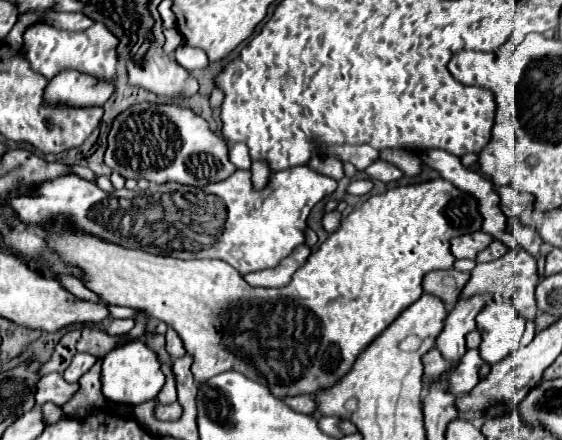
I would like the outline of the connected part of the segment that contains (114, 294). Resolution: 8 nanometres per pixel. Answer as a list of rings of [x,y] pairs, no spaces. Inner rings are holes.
[[[434,179],[434,181],[428,181],[428,183],[418,183],[418,185],[408,185],[408,187],[396,187],[396,189],[390,189],[382,195],[372,195],[368,201],[364,201],[362,207],[354,209],[344,221],[342,225],[332,233],[328,235],[328,239],[316,249],[312,251],[312,255],[308,257],[308,261],[294,273],[292,281],[286,285],[286,287],[280,287],[280,289],[262,289],[262,287],[250,287],[242,275],[230,267],[228,263],[220,261],[220,259],[194,259],[194,261],[182,261],[182,259],[172,259],[172,257],[162,257],[162,255],[152,255],[152,253],[146,253],[146,251],[136,251],[136,249],[126,249],[122,245],[116,245],[116,243],[110,243],[110,241],[104,241],[96,235],[88,235],[88,233],[82,233],[80,229],[76,229],[68,217],[56,217],[50,225],[46,225],[44,229],[38,229],[38,233],[48,241],[48,245],[52,245],[52,249],[56,249],[56,253],[60,253],[60,257],[64,257],[64,261],[68,261],[68,265],[80,265],[80,269],[84,269],[84,277],[82,283],[94,291],[100,299],[104,299],[104,303],[108,305],[122,305],[122,307],[134,307],[134,309],[142,309],[146,311],[150,317],[154,319],[160,319],[164,321],[168,327],[172,327],[180,339],[184,341],[184,347],[186,351],[194,357],[194,363],[192,363],[192,373],[194,373],[194,379],[198,383],[204,383],[208,381],[210,377],[218,375],[218,373],[224,373],[224,371],[238,371],[242,375],[246,375],[248,379],[254,379],[254,381],[260,381],[262,385],[266,385],[276,397],[284,399],[284,397],[296,397],[296,395],[316,395],[316,391],[322,391],[322,389],[330,389],[332,385],[336,385],[336,381],[340,381],[348,371],[350,367],[354,365],[356,357],[408,307],[412,305],[420,295],[422,295],[422,279],[426,273],[434,271],[434,269],[452,269],[456,257],[452,257],[450,253],[450,239],[456,237],[456,235],[466,235],[466,233],[474,233],[482,227],[482,217],[478,213],[478,201],[456,189],[450,181],[446,179]]]

